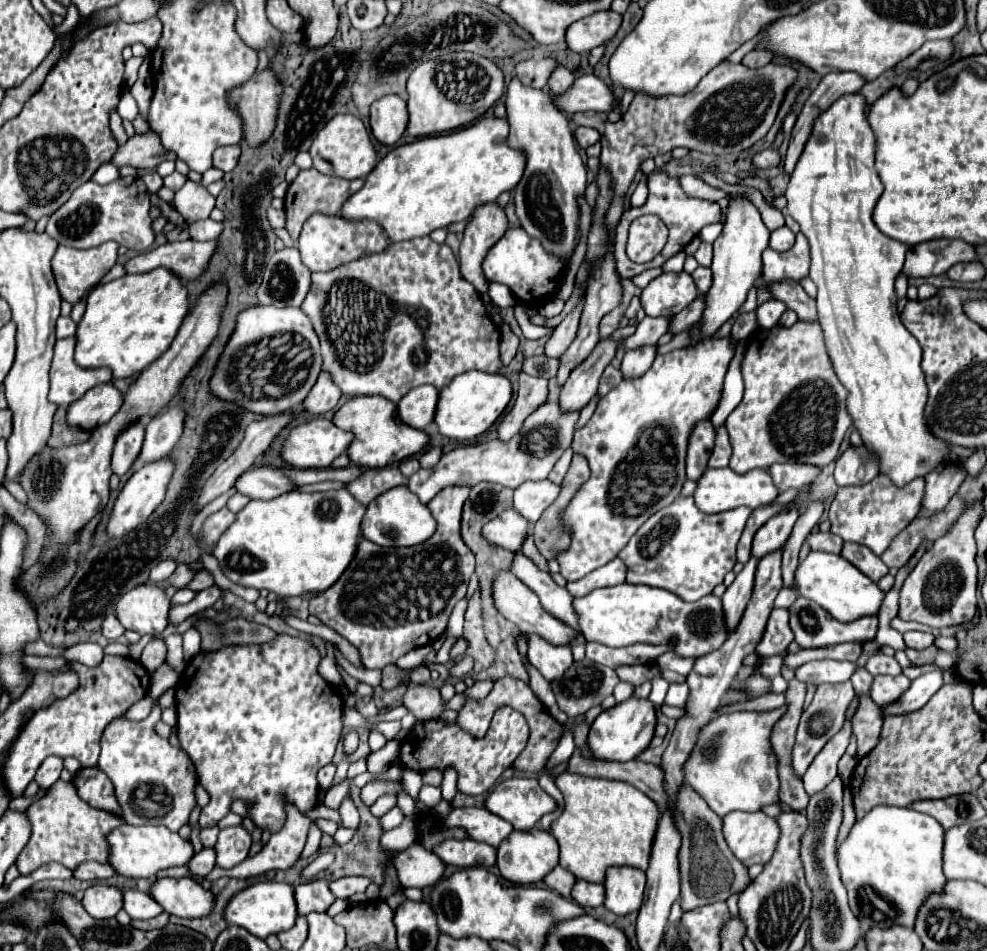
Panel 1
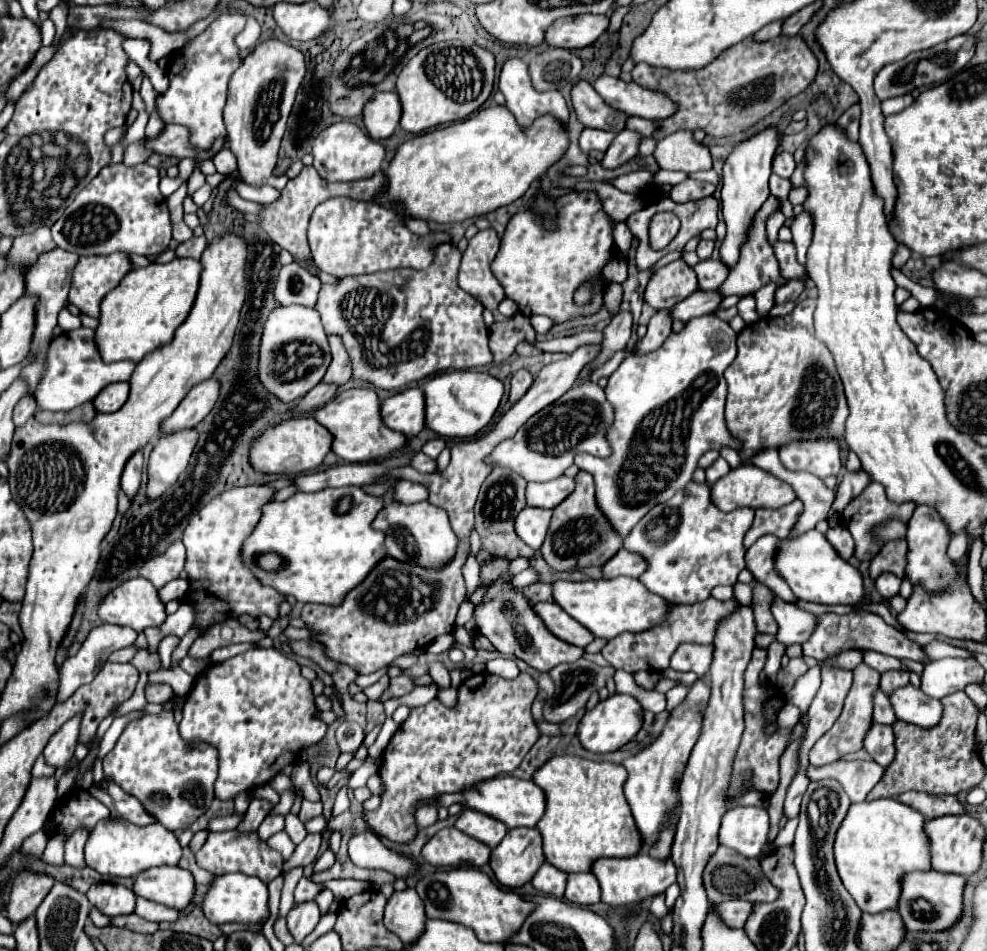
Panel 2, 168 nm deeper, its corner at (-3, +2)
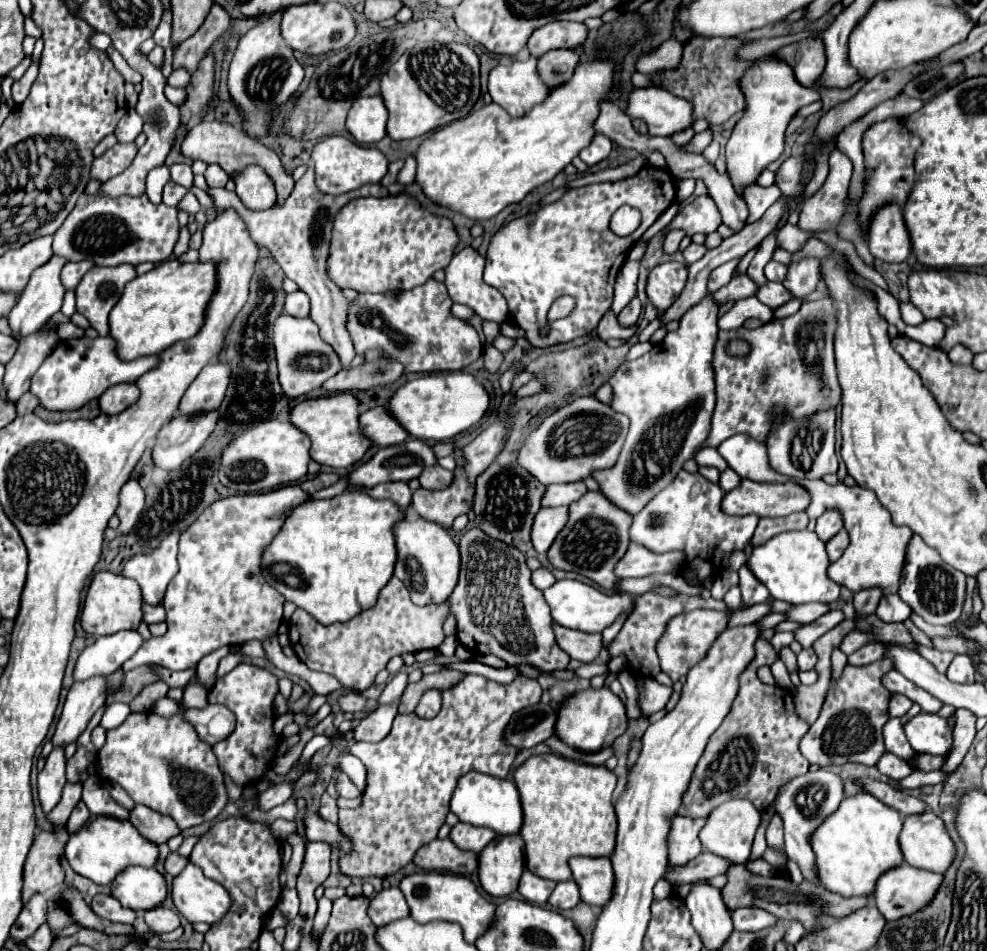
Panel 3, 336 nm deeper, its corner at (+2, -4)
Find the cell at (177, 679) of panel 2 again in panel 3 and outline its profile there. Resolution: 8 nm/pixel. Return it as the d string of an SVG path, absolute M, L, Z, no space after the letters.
M286 485L268 493L226 497L204 509L180 535L180 571L170 581L162 601L168 623L166 635L144 641L122 669L160 663L172 671L186 671L194 669L204 655L224 645L242 645L250 639L264 641L276 633L282 621L284 597L262 577L260 549L272 541L284 517L304 501L308 501L308 493L298 485Z

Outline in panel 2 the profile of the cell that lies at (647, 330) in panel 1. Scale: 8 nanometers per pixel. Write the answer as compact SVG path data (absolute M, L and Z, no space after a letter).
M693 291L693 295L689 295L689 299L683 299L681 303L677 303L671 309L673 319L681 319L681 321L689 321L691 317L701 317L707 313L717 311L719 303L723 301L723 295L719 291Z

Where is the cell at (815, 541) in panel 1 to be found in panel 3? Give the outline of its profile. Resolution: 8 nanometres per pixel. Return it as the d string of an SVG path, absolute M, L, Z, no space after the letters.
M842 529L838 535L834 535L834 537L826 543L826 549L828 549L828 557L830 557L830 561L840 559L842 553L846 551L848 543L850 543L850 539L848 539L848 533L846 533L844 529Z

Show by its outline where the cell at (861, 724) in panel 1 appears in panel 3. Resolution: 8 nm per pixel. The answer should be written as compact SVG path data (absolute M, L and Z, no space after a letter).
M882 753L884 757L880 757L878 759L878 763L876 763L876 769L880 771L880 773L884 773L886 777L890 777L890 779L902 779L902 777L906 777L906 775L910 775L912 773L912 769L906 765L906 761L898 761L898 757L894 755L894 753Z

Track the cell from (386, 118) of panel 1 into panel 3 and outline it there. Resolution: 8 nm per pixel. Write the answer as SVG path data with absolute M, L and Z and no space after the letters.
M380 95L360 97L354 101L346 127L358 143L378 143L386 137L388 109Z

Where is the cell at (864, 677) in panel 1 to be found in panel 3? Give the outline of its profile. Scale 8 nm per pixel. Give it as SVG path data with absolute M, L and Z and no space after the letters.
M898 717L890 719L886 725L884 725L884 743L886 743L886 749L894 755L898 755L900 759L904 761L910 761L912 755L914 755L914 749L910 747L906 735L904 735L904 729L902 729L902 723Z

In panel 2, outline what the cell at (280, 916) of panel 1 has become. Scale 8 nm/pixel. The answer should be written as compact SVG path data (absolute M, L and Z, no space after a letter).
M227 873L227 875L215 875L205 899L201 903L203 915L215 923L265 923L269 917L269 899L267 899L267 885L263 885L257 877L241 875L241 873Z

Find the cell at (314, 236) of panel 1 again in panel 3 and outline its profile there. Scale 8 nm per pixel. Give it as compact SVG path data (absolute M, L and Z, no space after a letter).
M360 197L348 201L336 215L332 223L332 239L330 239L330 253L326 261L326 273L338 287L350 287L354 291L370 291L370 293L386 293L386 291L400 291L424 285L438 269L448 267L454 247L458 243L458 233L450 219L446 217L432 217L430 213L422 211L422 207L406 197Z

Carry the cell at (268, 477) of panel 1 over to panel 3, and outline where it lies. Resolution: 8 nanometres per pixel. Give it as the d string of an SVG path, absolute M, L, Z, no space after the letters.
M420 439L382 447L370 461L348 473L348 485L372 489L386 481L410 481L422 473L424 467L436 463L432 447Z

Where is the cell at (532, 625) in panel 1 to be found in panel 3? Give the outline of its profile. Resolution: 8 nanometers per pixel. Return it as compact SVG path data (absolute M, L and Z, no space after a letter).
M552 625L554 635L556 635L556 643L572 657L578 659L582 663L590 663L598 657L600 649L602 649L602 635L596 633L596 637L592 637L590 633L576 633L572 629L564 629L562 625Z

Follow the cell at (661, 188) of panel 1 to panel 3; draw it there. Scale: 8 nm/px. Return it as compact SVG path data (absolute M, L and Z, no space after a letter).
M704 195L704 197L696 197L692 203L686 203L672 219L672 223L664 227L664 233L682 229L686 231L688 237L692 237L694 233L708 235L716 231L720 223L722 223L720 211L716 209L716 203L708 195Z

